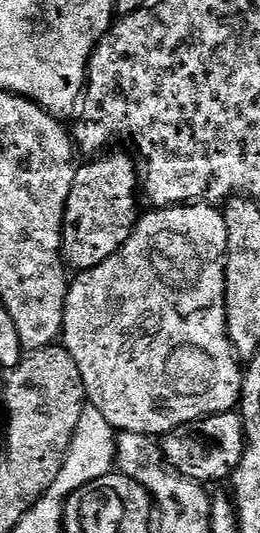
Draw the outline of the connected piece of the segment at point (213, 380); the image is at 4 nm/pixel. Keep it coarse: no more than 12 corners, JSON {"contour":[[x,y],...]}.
{"contour":[[220,208],[138,216],[69,282],[88,404],[151,438],[238,408]]}

